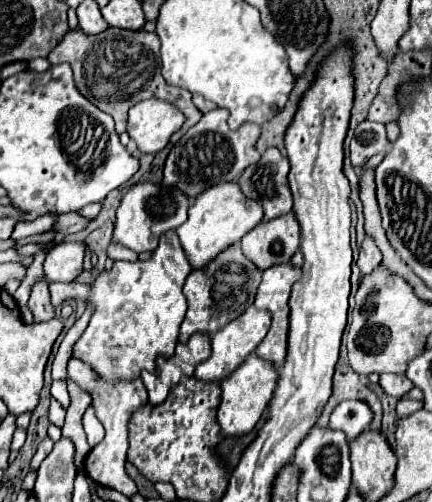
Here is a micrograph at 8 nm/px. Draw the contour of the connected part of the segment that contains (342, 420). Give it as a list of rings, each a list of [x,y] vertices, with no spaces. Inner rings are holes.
[[[342,401],[332,417],[330,417],[330,427],[340,429],[346,433],[346,439],[354,439],[358,433],[366,431],[372,419],[370,407],[366,407],[364,401]]]

